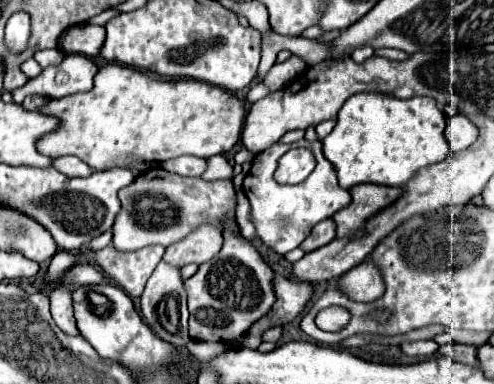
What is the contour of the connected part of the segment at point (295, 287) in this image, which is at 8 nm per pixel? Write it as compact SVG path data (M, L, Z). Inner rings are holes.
M276 275L274 277L274 289L276 289L276 303L270 309L268 315L264 315L258 323L252 325L248 331L248 341L244 347L256 349L262 343L261 335L270 327L282 327L286 323L292 323L306 307L306 303L312 299L314 287L310 283L294 283L286 277Z

